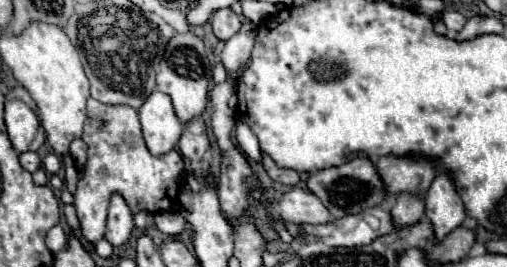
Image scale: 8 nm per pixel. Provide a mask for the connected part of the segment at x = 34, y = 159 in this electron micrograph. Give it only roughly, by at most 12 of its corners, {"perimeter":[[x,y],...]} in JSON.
{"perimeter":[[25,152],[19,156],[21,166],[27,172],[35,172],[41,160],[35,152]]}

